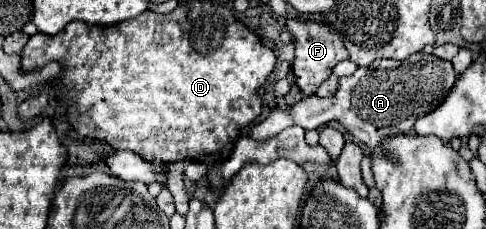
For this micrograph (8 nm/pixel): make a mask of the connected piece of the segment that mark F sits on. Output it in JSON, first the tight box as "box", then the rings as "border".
{"box":[286,19,348,95],"border":[[[288,19],[286,21],[286,29],[296,39],[296,43],[294,43],[296,45],[296,57],[294,57],[294,63],[292,63],[292,73],[294,73],[296,85],[300,87],[300,91],[304,95],[314,95],[318,85],[330,77],[334,65],[338,61],[348,59],[348,51],[342,45],[340,35],[334,29],[330,29],[328,25],[322,25],[322,23],[316,23],[316,21]]]}

